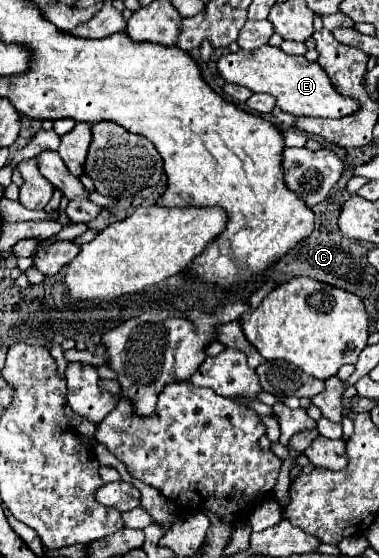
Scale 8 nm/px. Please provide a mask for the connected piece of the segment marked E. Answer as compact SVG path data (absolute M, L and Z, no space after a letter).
M262 45L256 51L244 51L222 55L218 61L220 75L238 85L246 85L254 93L270 93L276 97L276 107L296 117L346 117L360 109L360 103L352 97L344 97L334 91L330 77L318 63L306 61L306 57L294 57L284 53L280 47Z

